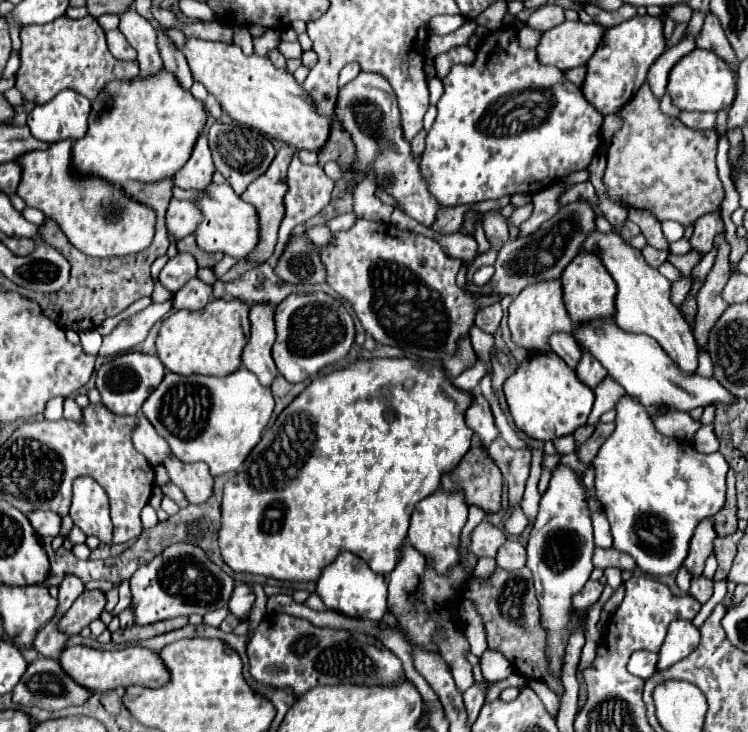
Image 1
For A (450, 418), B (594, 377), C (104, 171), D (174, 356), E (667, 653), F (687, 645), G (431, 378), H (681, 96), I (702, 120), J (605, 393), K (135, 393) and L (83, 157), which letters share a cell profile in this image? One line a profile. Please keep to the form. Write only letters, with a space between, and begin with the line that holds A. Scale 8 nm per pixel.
A G
B
C L
D
E F
H
I
J
K

